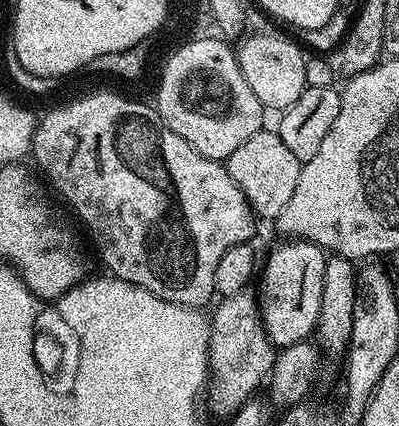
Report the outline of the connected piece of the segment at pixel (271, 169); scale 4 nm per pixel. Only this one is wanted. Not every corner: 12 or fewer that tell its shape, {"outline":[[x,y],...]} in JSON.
{"outline":[[276,130],[224,160],[258,220],[276,220],[301,162]]}

